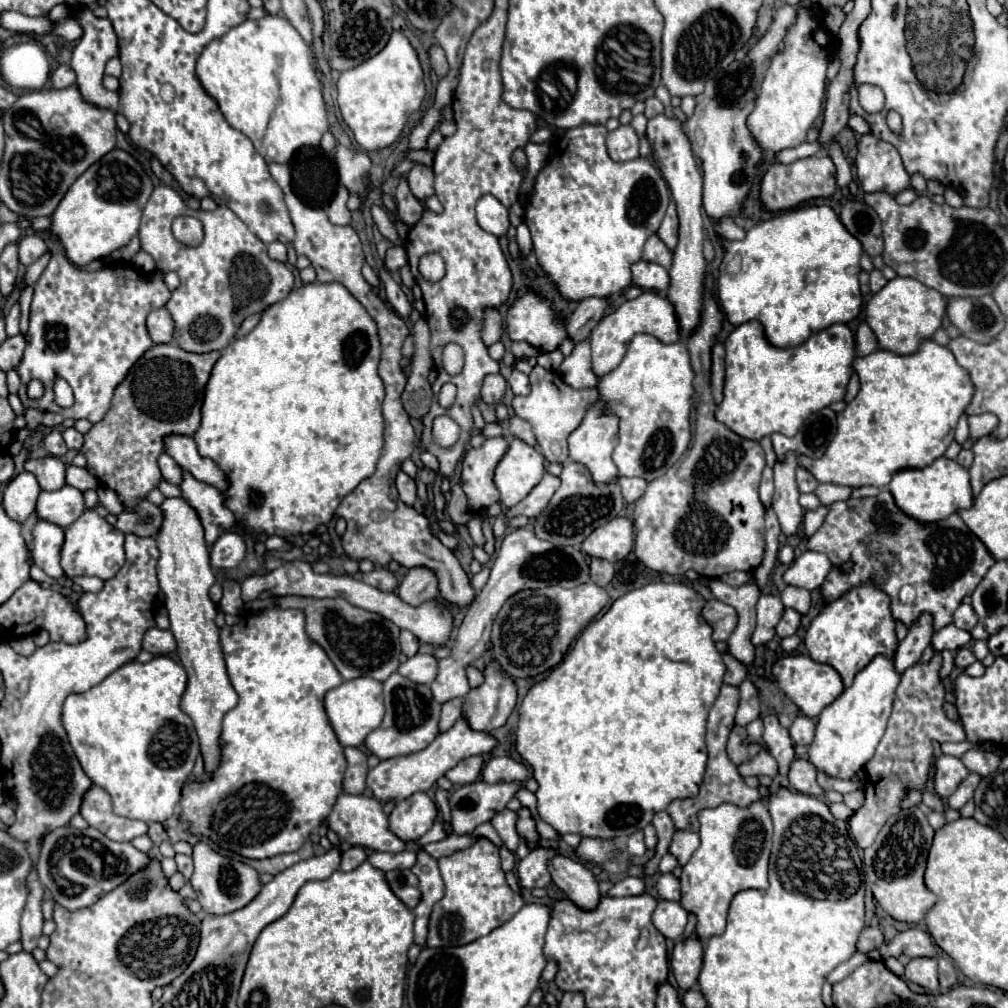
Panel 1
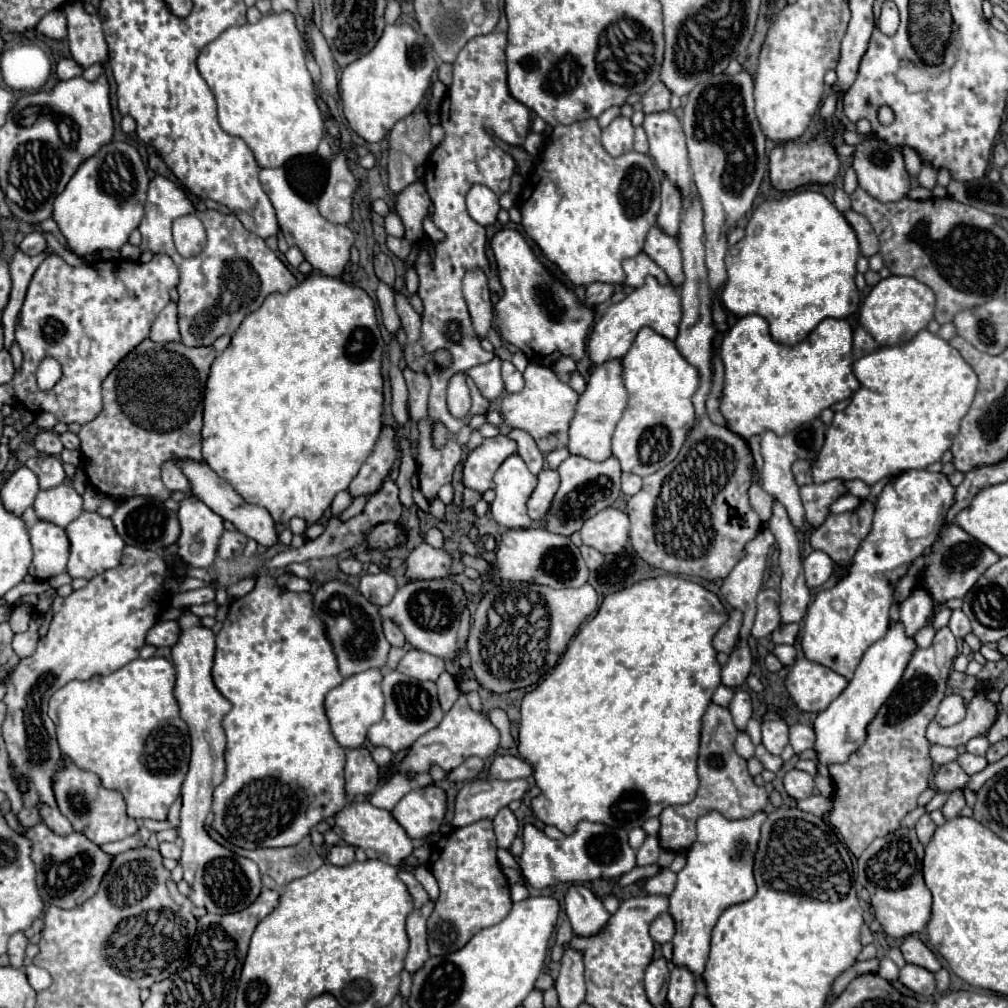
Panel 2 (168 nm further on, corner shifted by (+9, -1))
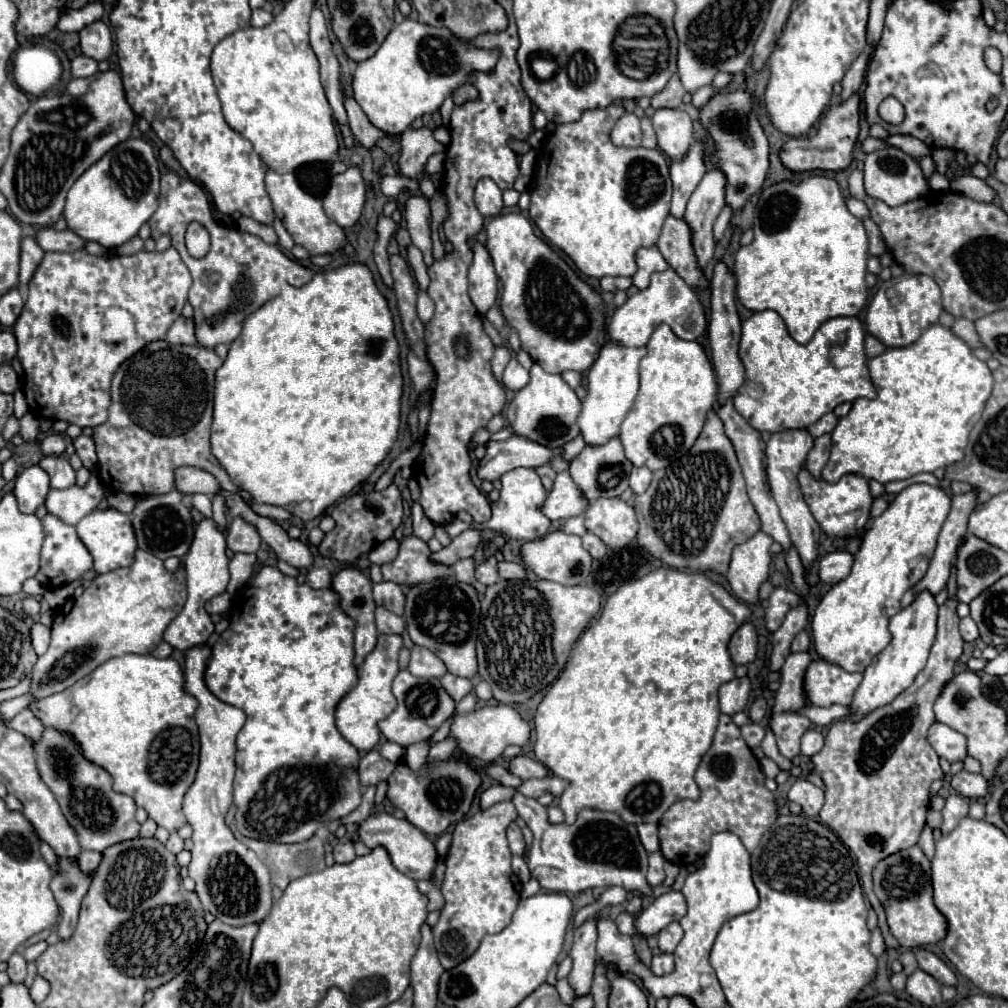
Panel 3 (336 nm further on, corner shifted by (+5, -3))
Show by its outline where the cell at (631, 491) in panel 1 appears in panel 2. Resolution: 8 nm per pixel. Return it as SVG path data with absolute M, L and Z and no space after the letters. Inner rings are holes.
M623 473L623 493L625 495L635 495L641 489L641 477L635 473Z

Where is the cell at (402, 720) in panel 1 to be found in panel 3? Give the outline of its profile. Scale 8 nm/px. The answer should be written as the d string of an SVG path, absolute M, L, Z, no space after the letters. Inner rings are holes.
M399 671L393 681L393 695L397 699L397 707L389 717L379 721L379 731L387 741L393 741L401 747L425 741L439 729L445 719L455 713L455 701L451 701L439 679L421 679L411 675L409 671Z

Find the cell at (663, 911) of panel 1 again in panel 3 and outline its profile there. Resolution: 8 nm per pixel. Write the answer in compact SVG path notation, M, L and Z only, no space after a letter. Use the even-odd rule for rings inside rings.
M673 921L671 925L667 925L665 929L659 931L659 935L657 935L657 939L659 939L659 949L661 949L663 953L673 953L675 947L679 945L681 937L683 937L683 929L681 929L681 925L679 925L677 921Z

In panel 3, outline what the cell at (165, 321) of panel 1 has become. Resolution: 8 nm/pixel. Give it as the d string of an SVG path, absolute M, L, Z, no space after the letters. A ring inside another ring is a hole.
M179 317L167 331L165 341L179 345L179 343L187 343L193 345L195 343L195 331L193 331L193 321L187 317Z

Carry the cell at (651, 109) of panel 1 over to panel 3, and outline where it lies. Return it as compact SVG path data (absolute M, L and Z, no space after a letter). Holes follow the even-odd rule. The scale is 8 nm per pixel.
M673 75L671 81L667 83L667 87L661 93L657 93L655 97L651 97L651 107L653 109L665 109L665 107L677 109L677 107L681 107L683 95L685 95L685 89L683 89L679 77Z

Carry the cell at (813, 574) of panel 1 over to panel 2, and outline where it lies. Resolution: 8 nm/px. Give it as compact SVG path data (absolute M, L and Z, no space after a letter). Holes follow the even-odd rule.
M813 551L809 557L803 559L803 567L805 567L807 587L819 587L833 575L835 563L827 553Z

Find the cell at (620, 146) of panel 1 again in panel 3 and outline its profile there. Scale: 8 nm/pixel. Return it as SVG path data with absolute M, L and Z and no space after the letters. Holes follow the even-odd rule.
M625 113L611 131L611 141L617 147L639 147L641 145L641 127L639 117L633 113Z

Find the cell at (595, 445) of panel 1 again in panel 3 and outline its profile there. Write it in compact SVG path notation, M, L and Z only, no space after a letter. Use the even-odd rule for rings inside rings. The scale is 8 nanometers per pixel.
M607 343L597 361L593 363L589 371L589 383L587 383L587 397L583 401L583 409L577 417L577 425L581 429L581 435L587 445L601 447L611 437L619 435L619 425L625 419L627 411L631 409L637 389L639 389L639 361L645 357L645 347L621 347L615 343Z

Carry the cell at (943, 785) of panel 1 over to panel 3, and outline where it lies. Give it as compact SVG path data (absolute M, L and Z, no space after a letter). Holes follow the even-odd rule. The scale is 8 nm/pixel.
M959 771L957 775L951 777L951 787L969 799L985 797L987 795L987 779L981 773L969 773L969 771Z

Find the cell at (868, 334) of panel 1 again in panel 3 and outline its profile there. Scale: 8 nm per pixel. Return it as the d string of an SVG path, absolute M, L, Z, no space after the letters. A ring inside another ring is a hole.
M867 335L867 337L865 337L865 353L867 353L869 359L881 355L883 351L885 351L885 345L883 345L881 341L877 341L873 335Z

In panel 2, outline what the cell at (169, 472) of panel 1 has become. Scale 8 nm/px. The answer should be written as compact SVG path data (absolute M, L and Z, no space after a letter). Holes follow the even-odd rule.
M167 461L163 465L163 483L165 483L165 487L169 491L183 491L183 493L191 491L189 479L183 475L181 467L177 463L173 463L173 461Z

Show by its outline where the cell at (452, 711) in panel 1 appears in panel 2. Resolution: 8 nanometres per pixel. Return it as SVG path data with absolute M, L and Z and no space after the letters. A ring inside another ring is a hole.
M443 671L443 675L439 675L439 679L437 679L437 689L439 689L439 703L441 703L443 711L449 711L451 705L461 695L455 675L449 671Z

